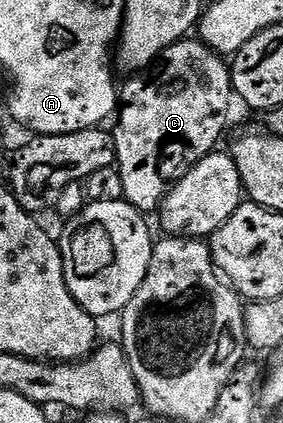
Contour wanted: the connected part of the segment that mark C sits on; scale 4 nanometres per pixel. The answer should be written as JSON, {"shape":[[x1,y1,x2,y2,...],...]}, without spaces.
{"shape":[[184,38,164,50,163,53,159,55,158,60,151,65,146,75,135,74,128,80,131,81,129,81,124,88,122,85,121,88,121,103,117,108,117,121,119,120,119,125,113,128,113,135,115,137,115,164,117,165,117,169,119,168,119,180,123,183,123,192,121,192,122,199,132,204,137,211,144,214,151,214,162,205,163,199,167,197,172,184,178,182,185,174,189,174,189,170,193,165,197,162,201,162,203,157,216,151,218,144,215,143,222,138,223,131,227,128,227,115,231,112,231,100,233,101,231,70,228,61,220,56,219,53,212,52,202,40,198,38]]}

